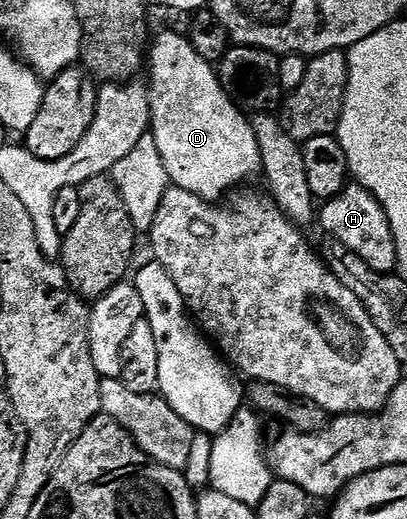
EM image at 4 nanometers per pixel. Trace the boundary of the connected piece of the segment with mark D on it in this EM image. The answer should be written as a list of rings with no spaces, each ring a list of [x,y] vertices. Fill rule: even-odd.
[[[185,33],[182,34],[162,34],[158,39],[153,39],[152,45],[148,50],[148,70],[150,66],[150,82],[148,81],[148,89],[150,92],[150,130],[156,140],[156,148],[160,148],[160,160],[164,160],[164,168],[168,172],[171,183],[177,189],[184,192],[192,192],[196,196],[200,196],[205,202],[218,204],[223,201],[222,198],[229,190],[237,188],[241,182],[246,182],[249,178],[254,178],[262,174],[260,145],[257,143],[256,136],[253,134],[251,119],[247,117],[243,111],[238,109],[238,105],[226,95],[224,88],[220,84],[215,67],[211,63],[206,62],[196,52],[196,48],[192,48],[189,37]]]

